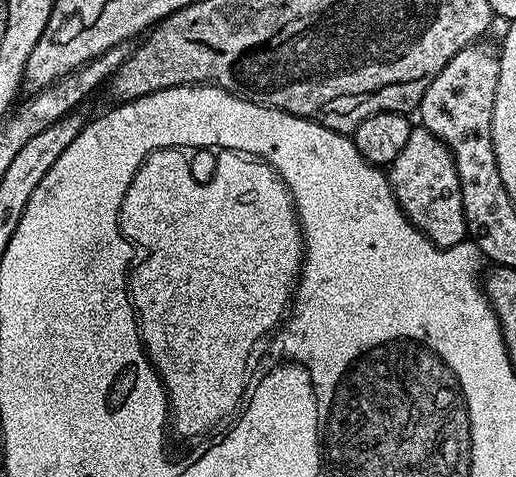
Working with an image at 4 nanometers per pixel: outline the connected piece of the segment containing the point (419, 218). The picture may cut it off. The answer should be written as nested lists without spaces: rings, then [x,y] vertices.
[[[413,127],[407,138],[407,146],[403,146],[393,163],[388,165],[387,175],[397,205],[405,211],[405,216],[417,227],[417,231],[428,240],[440,248],[446,248],[466,239],[463,194],[453,155],[438,136],[431,134],[431,130]]]

